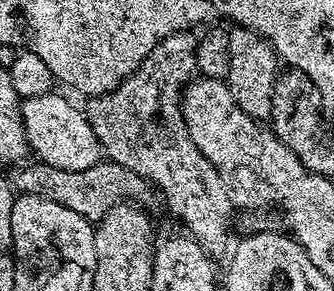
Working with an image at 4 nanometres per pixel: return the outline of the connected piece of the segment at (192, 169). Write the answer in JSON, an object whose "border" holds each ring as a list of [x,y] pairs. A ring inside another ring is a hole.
{"border":[[[191,30],[179,31],[166,37],[148,54],[134,69],[132,75],[127,75],[121,83],[106,95],[98,95],[87,100],[86,114],[88,123],[98,137],[103,154],[122,169],[134,173],[144,179],[145,184],[160,190],[168,211],[181,223],[183,230],[196,233],[199,227],[204,227],[208,239],[201,238],[199,245],[210,257],[216,254],[228,243],[228,226],[234,223],[234,208],[228,200],[228,190],[222,185],[218,173],[202,157],[202,153],[190,141],[184,129],[184,120],[180,117],[178,100],[189,83],[193,82],[196,70],[197,36]]]}

